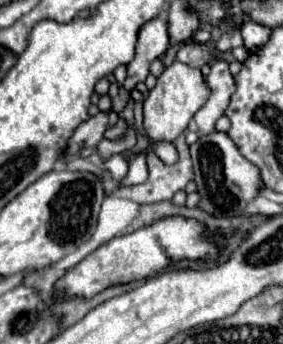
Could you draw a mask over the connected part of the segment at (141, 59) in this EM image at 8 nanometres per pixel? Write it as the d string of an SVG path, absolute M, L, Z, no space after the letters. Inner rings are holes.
M154 18L146 22L138 30L138 40L136 40L136 56L134 60L126 66L126 80L124 88L132 90L138 82L144 82L148 76L148 68L152 60L156 60L160 54L164 54L170 46L168 40L168 22Z

